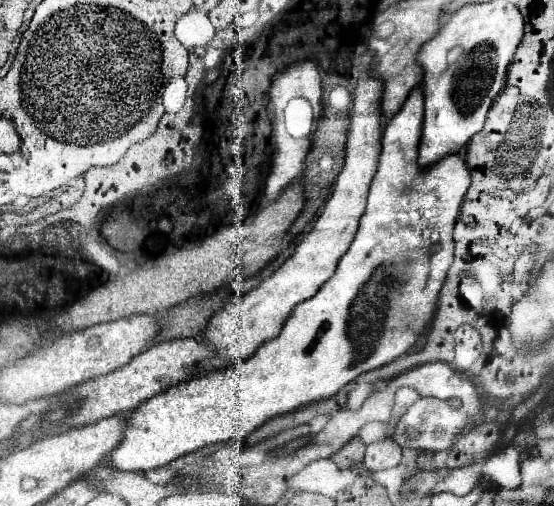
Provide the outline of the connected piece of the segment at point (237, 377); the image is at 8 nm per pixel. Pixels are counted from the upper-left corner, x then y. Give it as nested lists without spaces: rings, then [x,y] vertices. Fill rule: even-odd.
[[[416,88],[402,104],[400,112],[384,126],[380,164],[370,186],[366,212],[360,218],[356,238],[348,252],[340,258],[334,276],[322,284],[316,296],[298,304],[292,316],[286,320],[282,332],[276,338],[264,342],[246,362],[224,370],[212,370],[204,376],[194,376],[192,380],[182,382],[140,404],[128,416],[124,440],[114,452],[110,452],[106,462],[108,466],[118,470],[146,472],[208,444],[244,440],[266,420],[312,402],[334,398],[360,374],[392,362],[416,344],[428,322],[434,318],[440,288],[454,260],[452,230],[464,194],[470,186],[470,168],[466,166],[462,154],[446,156],[426,170],[416,164],[422,112],[422,90]]]

